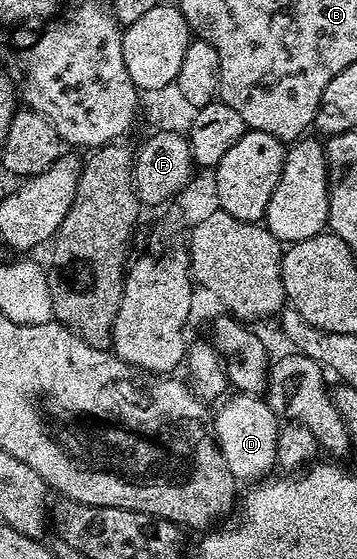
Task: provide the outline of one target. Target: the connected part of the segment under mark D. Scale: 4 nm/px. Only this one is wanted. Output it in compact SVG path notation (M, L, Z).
M233 393L221 405L222 407L212 416L211 426L213 434L217 436L217 442L221 444L227 469L231 469L233 478L238 481L264 480L272 472L269 470L277 467L278 412L273 411L260 395Z

